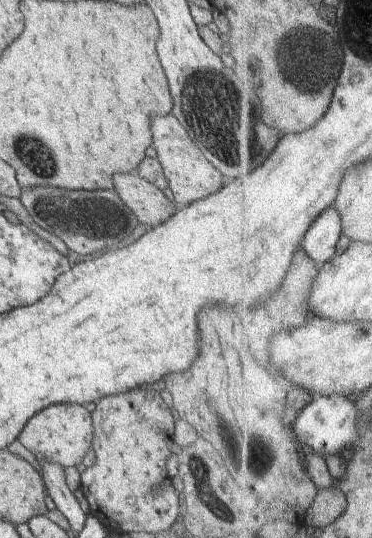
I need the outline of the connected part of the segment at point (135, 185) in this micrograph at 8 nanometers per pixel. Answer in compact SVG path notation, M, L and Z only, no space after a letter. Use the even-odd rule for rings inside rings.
M136 170L113 175L115 193L132 211L138 223L148 228L168 220L176 203L169 200L156 185L143 179Z

